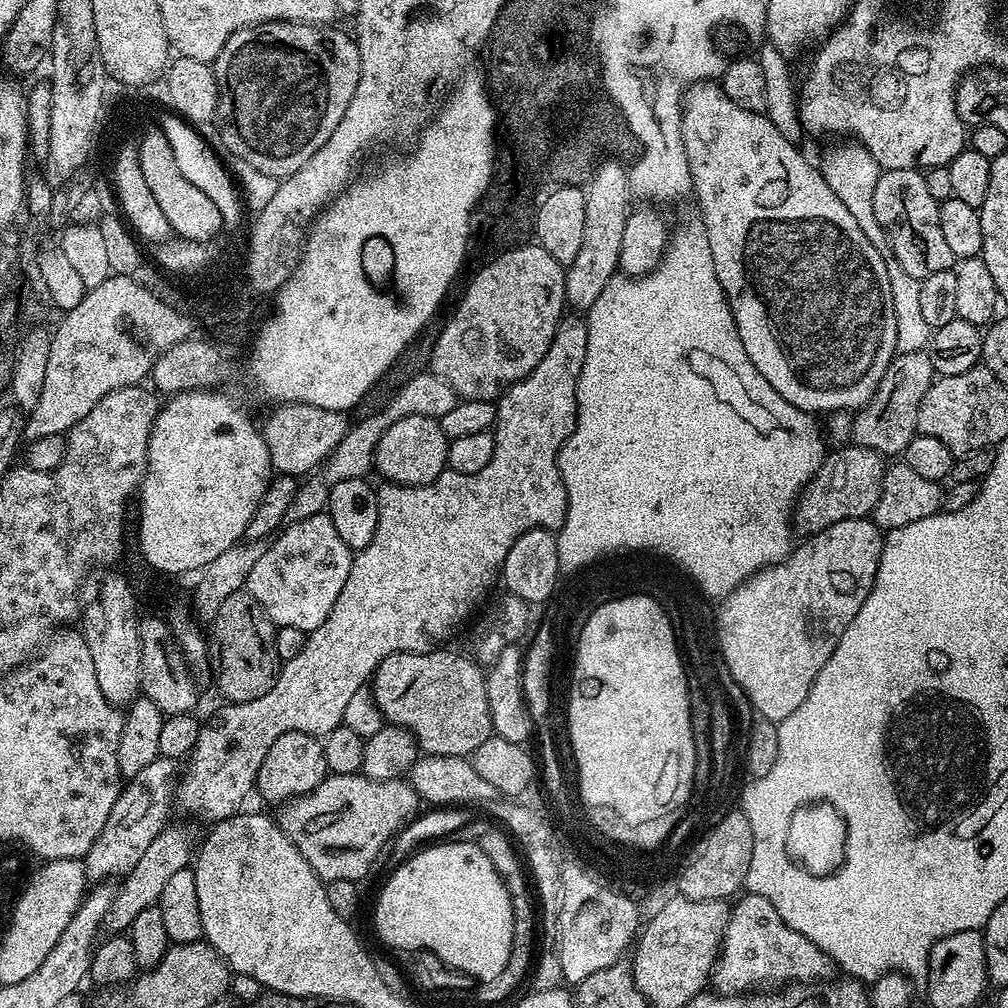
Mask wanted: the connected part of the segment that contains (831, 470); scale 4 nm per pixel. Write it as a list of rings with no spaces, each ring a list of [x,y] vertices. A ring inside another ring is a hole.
[[[847,446],[829,451],[810,483],[804,485],[804,491],[796,502],[795,531],[811,534],[826,530],[834,522],[867,517],[880,501],[885,467],[885,457],[869,448]]]

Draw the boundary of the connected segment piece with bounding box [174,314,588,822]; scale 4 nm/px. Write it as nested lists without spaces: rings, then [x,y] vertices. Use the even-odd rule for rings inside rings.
[[[565,315],[561,319],[560,325],[556,327],[556,333],[550,342],[550,350],[546,350],[546,354],[542,354],[542,362],[538,362],[538,366],[534,366],[534,370],[530,370],[530,374],[526,374],[526,378],[522,378],[518,383],[504,389],[499,397],[496,404],[496,422],[492,432],[490,462],[486,462],[486,466],[482,466],[482,470],[478,470],[478,474],[467,476],[466,474],[446,470],[434,482],[423,484],[417,488],[387,482],[381,483],[382,486],[379,485],[376,488],[378,526],[374,526],[374,538],[370,538],[370,546],[359,549],[353,555],[350,574],[346,574],[346,586],[342,586],[342,594],[338,594],[338,602],[334,602],[334,610],[330,610],[326,622],[322,622],[322,626],[318,626],[318,630],[307,633],[302,646],[302,654],[297,654],[295,658],[283,661],[282,667],[276,673],[274,686],[270,690],[266,690],[266,694],[262,694],[262,698],[254,698],[254,702],[242,702],[241,704],[225,703],[223,705],[225,708],[217,710],[212,724],[205,723],[201,727],[196,749],[186,760],[186,764],[189,764],[188,773],[185,776],[183,773],[179,777],[174,789],[174,800],[178,808],[181,808],[184,812],[189,812],[192,816],[197,816],[200,820],[208,820],[207,822],[225,820],[237,815],[245,807],[244,799],[247,798],[248,791],[250,793],[253,791],[256,775],[262,766],[262,758],[266,758],[266,753],[270,750],[270,746],[274,746],[276,739],[282,738],[282,734],[287,732],[301,732],[302,734],[323,738],[327,736],[330,730],[341,727],[349,699],[357,693],[360,687],[371,681],[378,665],[390,654],[395,652],[430,652],[439,649],[443,645],[440,643],[472,611],[474,611],[473,613],[477,611],[476,603],[487,594],[488,587],[495,580],[497,583],[504,567],[506,554],[510,554],[510,546],[514,546],[514,542],[519,536],[526,534],[526,530],[534,530],[535,528],[557,530],[563,526],[568,509],[568,499],[566,498],[566,486],[560,477],[560,467],[556,457],[561,446],[570,438],[570,434],[576,425],[576,387],[578,386],[578,378],[582,374],[582,362],[586,362],[586,338],[588,337],[587,323],[581,317],[580,320],[576,317],[579,315],[568,315]]]

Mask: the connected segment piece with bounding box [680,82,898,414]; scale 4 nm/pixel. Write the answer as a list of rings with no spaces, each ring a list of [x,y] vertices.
[[[701,82],[699,84],[688,85],[684,99],[680,106],[680,125],[682,126],[682,142],[686,150],[686,158],[690,166],[690,174],[692,175],[691,191],[696,192],[696,200],[700,203],[700,212],[704,232],[708,236],[710,242],[710,254],[714,254],[714,270],[718,274],[718,282],[724,291],[724,297],[728,299],[730,310],[734,314],[734,322],[738,330],[738,338],[742,338],[742,346],[746,346],[746,354],[750,354],[750,362],[754,362],[754,370],[758,370],[758,374],[762,374],[762,378],[766,378],[766,382],[770,382],[770,386],[774,386],[774,390],[778,390],[778,394],[782,394],[782,398],[786,398],[786,402],[790,402],[794,406],[798,406],[803,412],[811,412],[813,414],[829,414],[836,411],[859,410],[864,405],[870,403],[876,394],[876,388],[882,382],[882,378],[886,374],[886,370],[890,366],[890,362],[898,355],[896,346],[896,324],[894,301],[891,298],[891,276],[889,261],[886,259],[885,253],[872,245],[870,238],[866,238],[866,234],[862,234],[862,229],[858,227],[858,221],[850,215],[850,210],[846,210],[846,205],[838,198],[838,194],[834,194],[834,190],[830,190],[830,186],[826,186],[826,178],[820,173],[819,167],[815,163],[808,164],[808,160],[799,151],[797,145],[786,142],[786,138],[782,138],[782,134],[778,134],[778,130],[774,130],[774,126],[769,122],[768,117],[758,113],[746,110],[742,106],[738,106],[738,102],[734,102],[726,93],[723,87],[716,82]]]

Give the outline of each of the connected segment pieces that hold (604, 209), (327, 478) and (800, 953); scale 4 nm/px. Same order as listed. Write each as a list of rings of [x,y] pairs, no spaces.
[[[612,160],[605,164],[597,163],[584,188],[584,197],[586,223],[582,230],[582,247],[564,273],[564,299],[567,307],[572,310],[586,310],[594,306],[594,302],[598,302],[598,294],[602,294],[612,277],[617,275],[622,250],[622,230],[626,230],[630,211],[628,203],[634,200],[634,193],[628,187],[626,168]]]
[[[431,370],[419,372],[417,376],[410,378],[410,382],[406,382],[392,393],[388,403],[378,410],[378,414],[357,419],[357,424],[355,421],[349,427],[346,438],[338,442],[338,446],[328,459],[315,472],[303,477],[297,483],[294,502],[290,502],[289,508],[286,509],[285,521],[293,524],[302,522],[302,518],[314,518],[314,514],[327,509],[330,490],[334,485],[338,482],[346,482],[346,478],[367,477],[368,471],[371,473],[374,468],[378,442],[382,434],[386,434],[390,426],[394,426],[394,422],[407,416],[428,416],[431,420],[439,420],[442,414],[454,410],[457,399],[453,388]]]
[[[744,894],[736,902],[736,905],[731,905],[710,977],[711,987],[720,995],[742,996],[757,990],[776,990],[797,982],[824,982],[831,977],[828,975],[834,972],[832,959],[818,950],[810,938],[798,934],[798,930],[790,930],[790,926],[782,922],[782,914],[778,914],[766,898]]]

